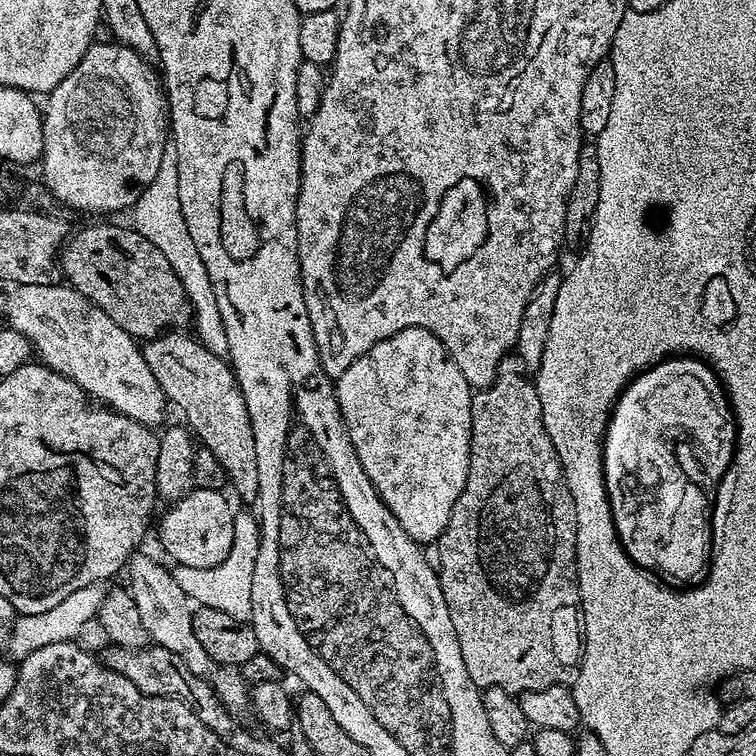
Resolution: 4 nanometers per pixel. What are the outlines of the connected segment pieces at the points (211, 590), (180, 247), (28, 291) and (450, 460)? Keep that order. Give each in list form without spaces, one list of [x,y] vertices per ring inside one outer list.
[[[237,511],[234,515],[234,542],[230,554],[218,562],[218,566],[195,568],[179,566],[174,575],[178,586],[187,594],[189,600],[201,608],[222,610],[230,618],[251,621],[252,618],[252,583],[254,582],[254,562],[258,562],[260,553],[260,522],[255,515]]]
[[[171,142],[164,148],[158,174],[154,174],[150,186],[142,190],[130,209],[130,215],[136,231],[142,234],[142,238],[154,242],[154,246],[158,246],[162,254],[166,254],[166,262],[170,262],[174,274],[178,274],[194,313],[195,338],[211,353],[227,357],[226,326],[222,326],[218,298],[214,298],[214,286],[210,286],[206,262],[202,262],[202,254],[198,254],[198,246],[194,246],[194,238],[190,238],[190,230],[186,230],[186,218],[182,218],[182,202],[178,202],[178,150]]]
[[[59,283],[15,285],[4,300],[7,327],[26,334],[39,363],[70,378],[93,401],[148,428],[159,429],[170,404],[146,364],[141,345],[95,302],[67,283]]]
[[[407,328],[382,342],[378,342],[362,358],[358,358],[342,375],[335,377],[336,401],[344,419],[344,429],[348,431],[350,442],[354,446],[354,454],[358,454],[358,462],[362,462],[362,470],[366,470],[366,478],[374,482],[374,490],[380,500],[386,502],[390,514],[398,518],[402,530],[410,534],[421,546],[431,545],[439,541],[440,535],[446,530],[446,522],[450,522],[450,510],[454,510],[454,502],[458,502],[458,494],[466,486],[466,474],[470,466],[470,434],[472,433],[472,397],[474,389],[468,385],[462,370],[450,358],[450,354],[442,346],[442,342],[425,328]]]

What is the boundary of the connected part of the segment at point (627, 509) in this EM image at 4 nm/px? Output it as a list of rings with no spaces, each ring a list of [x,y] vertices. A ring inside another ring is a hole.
[[[688,354],[665,358],[645,368],[639,376],[633,376],[627,390],[621,392],[612,405],[608,430],[604,433],[604,485],[612,517],[618,526],[632,520],[631,506],[620,504],[620,484],[624,488],[649,488],[652,492],[659,488],[668,492],[672,488],[673,494],[680,496],[673,502],[669,516],[664,512],[648,512],[637,518],[638,527],[656,529],[652,536],[641,538],[635,555],[653,573],[663,574],[680,586],[695,586],[708,579],[708,569],[712,567],[711,493],[696,486],[695,479],[672,476],[668,472],[648,472],[648,464],[652,464],[652,468],[664,468],[664,464],[672,460],[672,456],[668,456],[668,446],[680,441],[680,436],[690,441],[690,455],[702,466],[705,486],[708,490],[715,489],[736,452],[736,415],[711,364]],[[616,460],[620,460],[620,464],[640,464],[642,474],[616,472]]]

